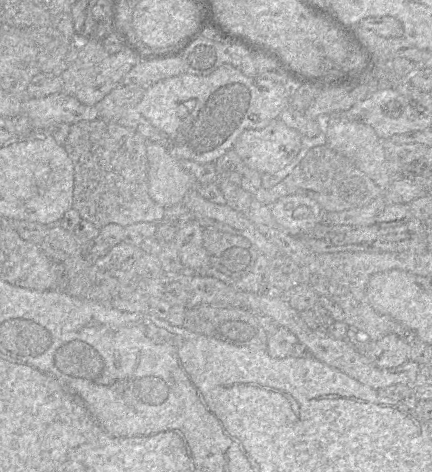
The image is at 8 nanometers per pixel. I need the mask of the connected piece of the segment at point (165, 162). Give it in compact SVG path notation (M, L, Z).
M147 141L146 154L148 193L152 200L163 207L183 204L186 194L197 187L195 177L158 143Z

